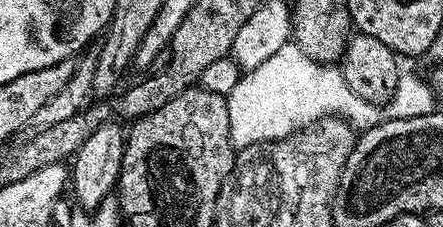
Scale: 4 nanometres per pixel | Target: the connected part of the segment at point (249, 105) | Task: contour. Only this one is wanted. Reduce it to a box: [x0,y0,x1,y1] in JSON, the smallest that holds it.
[227,41,379,149]

